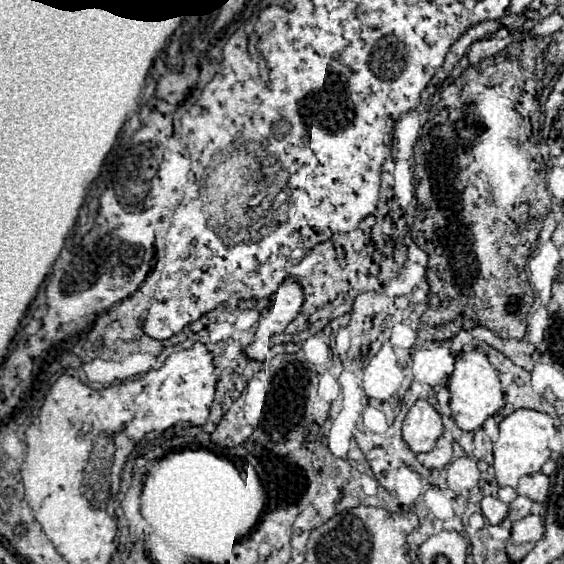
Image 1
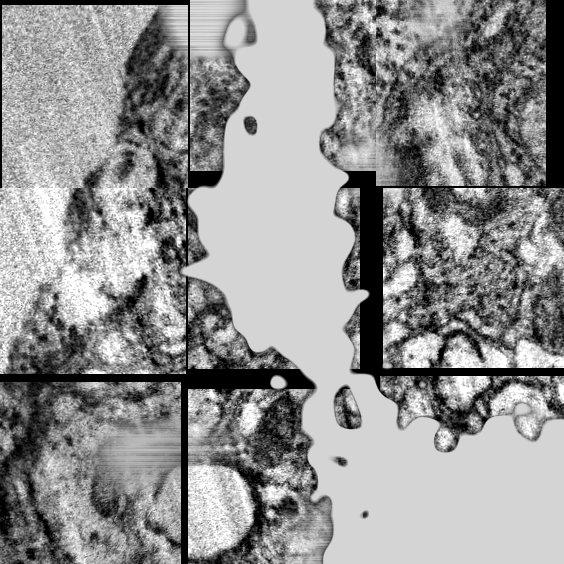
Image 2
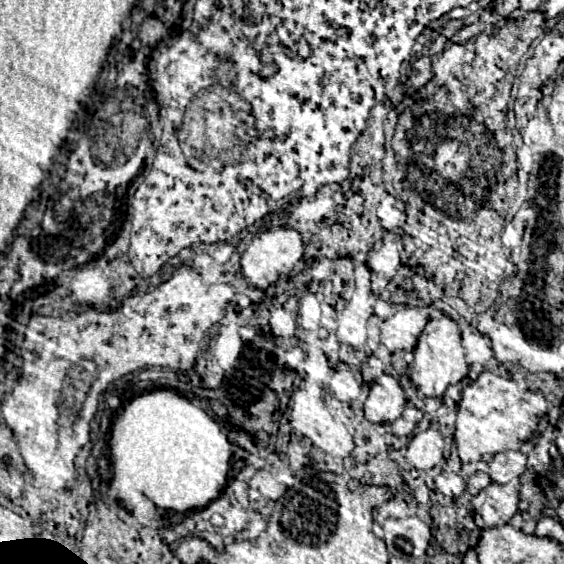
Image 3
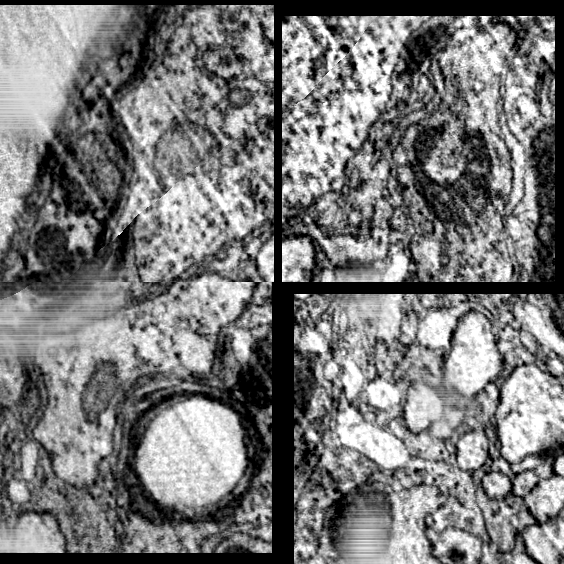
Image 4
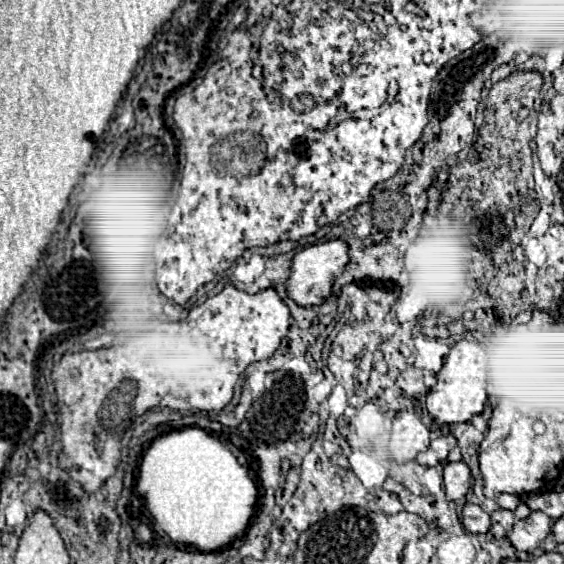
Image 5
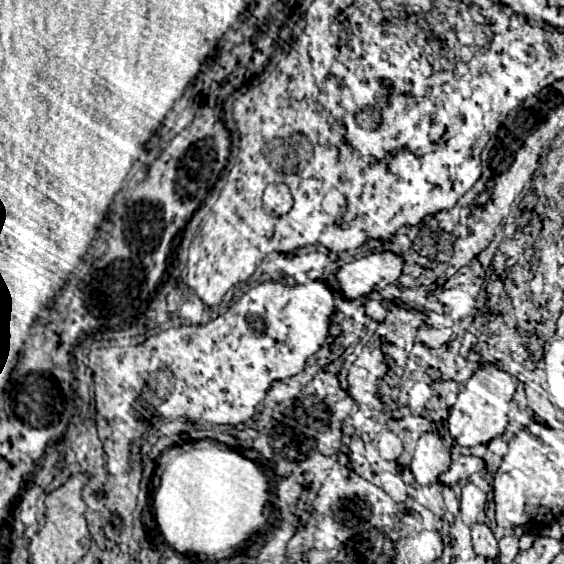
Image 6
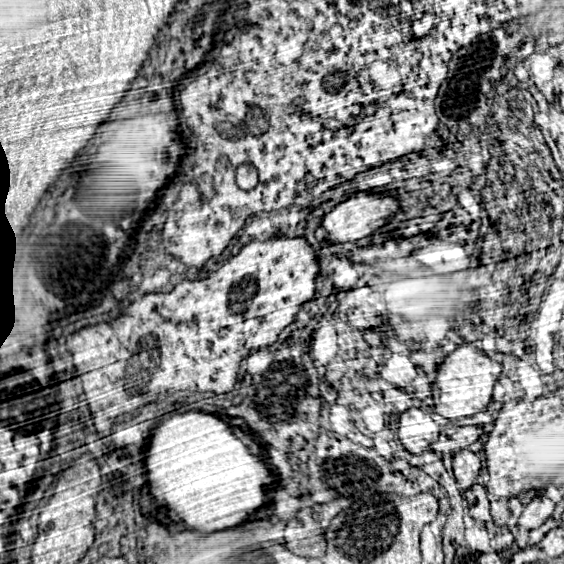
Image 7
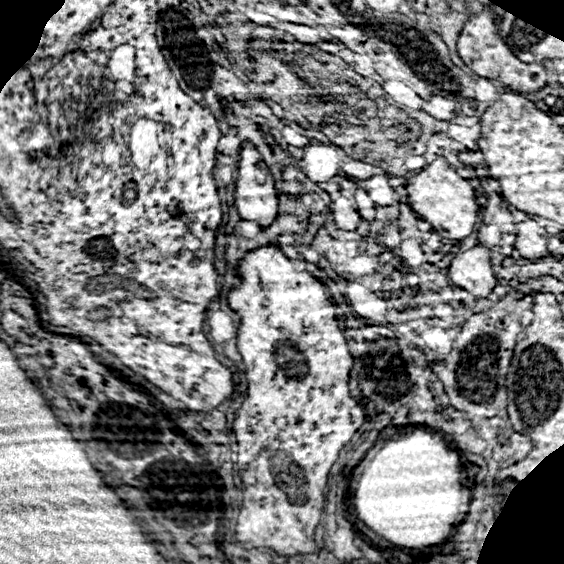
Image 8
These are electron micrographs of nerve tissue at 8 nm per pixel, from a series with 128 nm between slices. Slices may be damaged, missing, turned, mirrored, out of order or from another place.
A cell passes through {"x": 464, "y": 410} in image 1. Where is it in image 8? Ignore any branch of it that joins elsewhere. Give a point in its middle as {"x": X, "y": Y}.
{"x": 444, "y": 198}

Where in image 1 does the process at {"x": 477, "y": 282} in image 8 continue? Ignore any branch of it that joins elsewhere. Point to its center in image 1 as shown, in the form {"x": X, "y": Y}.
{"x": 423, "y": 429}

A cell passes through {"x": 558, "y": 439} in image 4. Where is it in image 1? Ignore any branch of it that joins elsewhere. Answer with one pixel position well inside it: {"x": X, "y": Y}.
{"x": 522, "y": 450}

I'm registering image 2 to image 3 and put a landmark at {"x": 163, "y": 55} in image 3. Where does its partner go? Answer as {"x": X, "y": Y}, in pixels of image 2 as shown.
{"x": 156, "y": 120}

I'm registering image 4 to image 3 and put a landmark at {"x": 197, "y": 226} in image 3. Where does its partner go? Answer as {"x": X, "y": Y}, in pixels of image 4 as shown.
{"x": 202, "y": 246}

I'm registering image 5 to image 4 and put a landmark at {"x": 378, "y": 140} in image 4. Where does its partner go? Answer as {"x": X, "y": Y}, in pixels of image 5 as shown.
{"x": 408, "y": 165}

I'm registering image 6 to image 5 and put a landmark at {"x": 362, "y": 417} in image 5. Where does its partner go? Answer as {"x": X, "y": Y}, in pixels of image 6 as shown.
{"x": 388, "y": 437}

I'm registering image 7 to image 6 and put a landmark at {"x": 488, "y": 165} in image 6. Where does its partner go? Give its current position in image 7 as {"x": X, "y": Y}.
{"x": 444, "y": 106}

